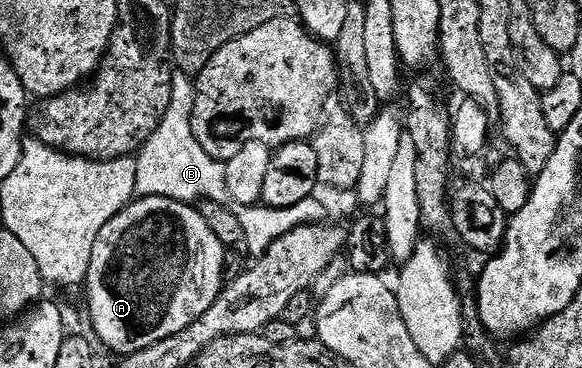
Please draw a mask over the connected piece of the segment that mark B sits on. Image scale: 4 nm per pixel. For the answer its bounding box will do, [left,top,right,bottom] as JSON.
[135,75,230,205]

